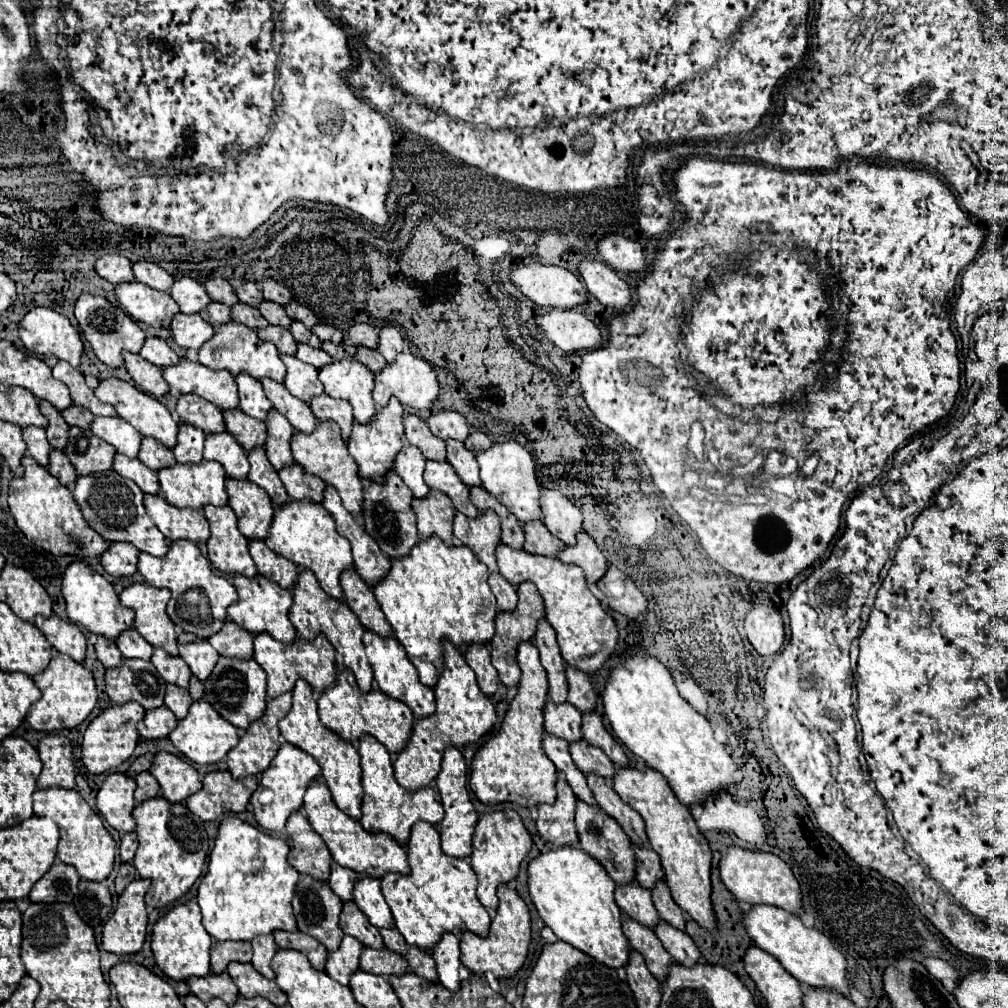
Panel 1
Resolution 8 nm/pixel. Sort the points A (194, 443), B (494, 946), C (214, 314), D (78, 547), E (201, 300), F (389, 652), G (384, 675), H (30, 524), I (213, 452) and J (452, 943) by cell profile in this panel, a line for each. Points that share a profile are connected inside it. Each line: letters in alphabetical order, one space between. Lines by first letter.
A
B
C
D H
E
F G
I
J

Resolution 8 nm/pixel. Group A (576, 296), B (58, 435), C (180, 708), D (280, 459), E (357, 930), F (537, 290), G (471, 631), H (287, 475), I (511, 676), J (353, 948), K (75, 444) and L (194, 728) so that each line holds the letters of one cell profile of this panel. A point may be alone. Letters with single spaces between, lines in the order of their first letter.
A F
B
C
D
E
G
H
I
J
K
L

